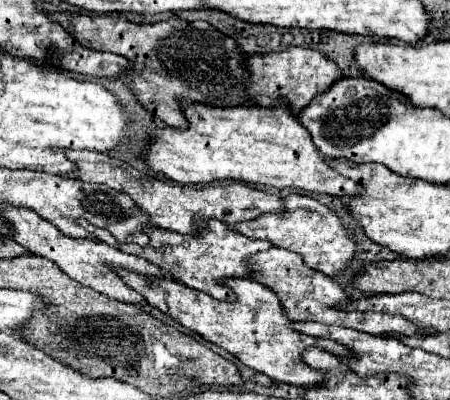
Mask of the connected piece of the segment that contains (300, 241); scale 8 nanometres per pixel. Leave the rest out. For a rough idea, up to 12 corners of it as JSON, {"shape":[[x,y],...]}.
{"shape":[[297,193],[281,213],[233,229],[301,253],[325,275],[343,271],[355,241],[323,203]]}

